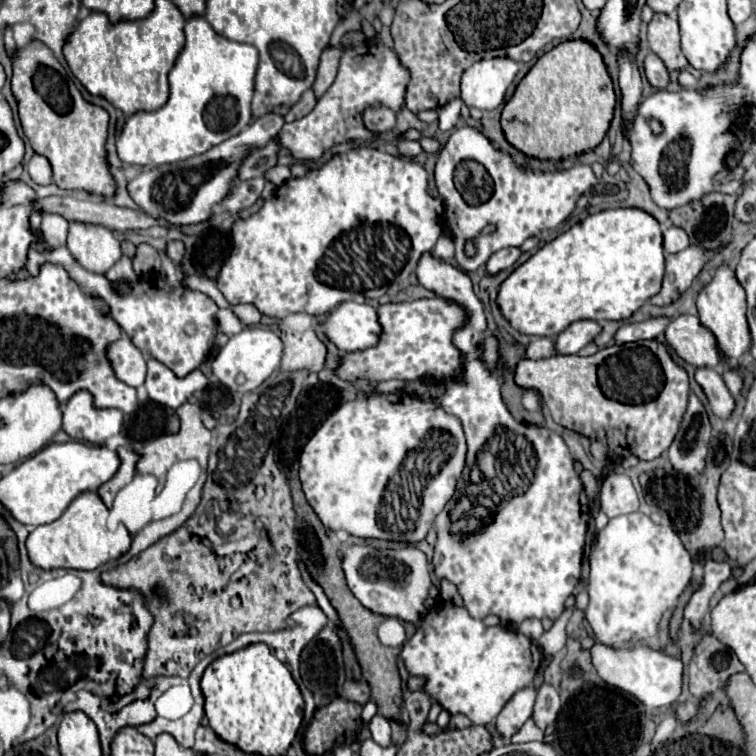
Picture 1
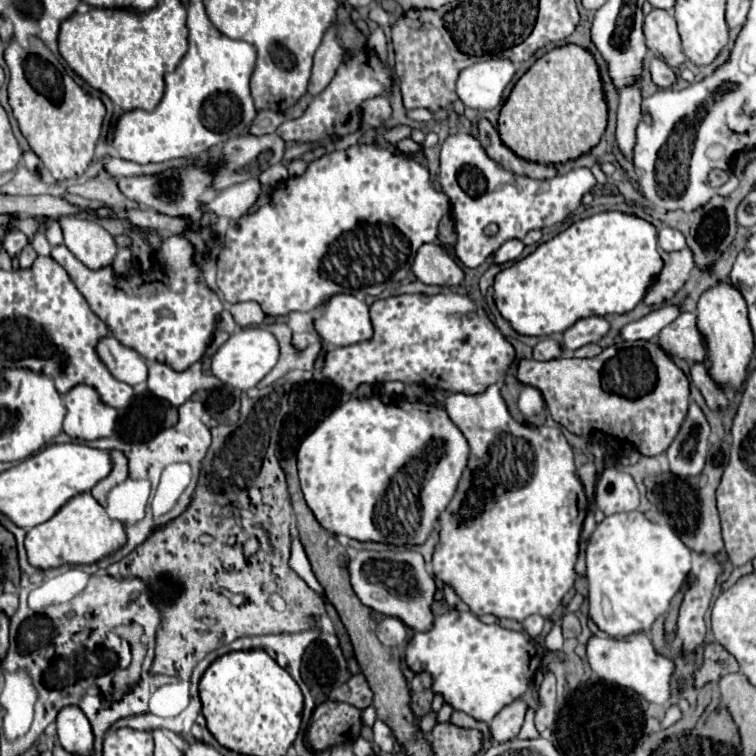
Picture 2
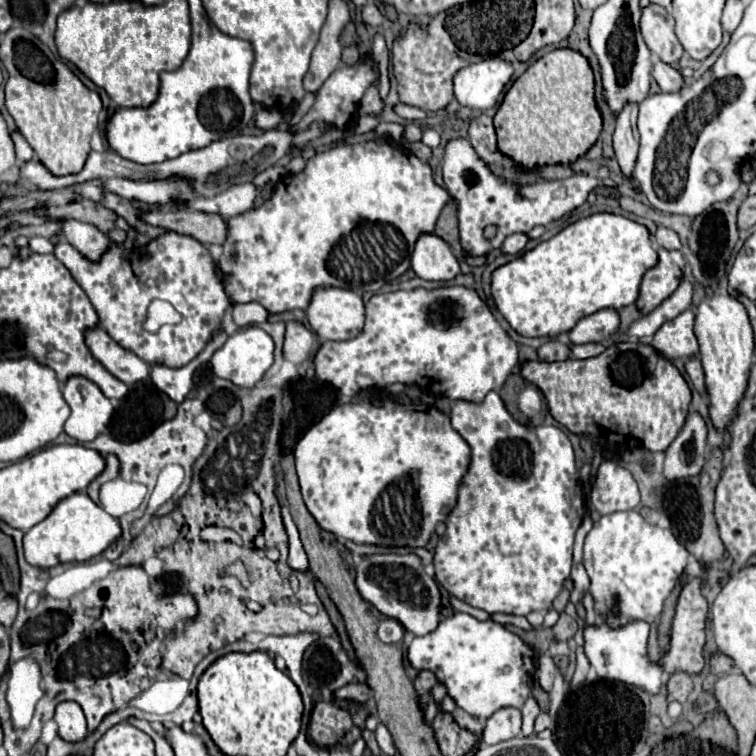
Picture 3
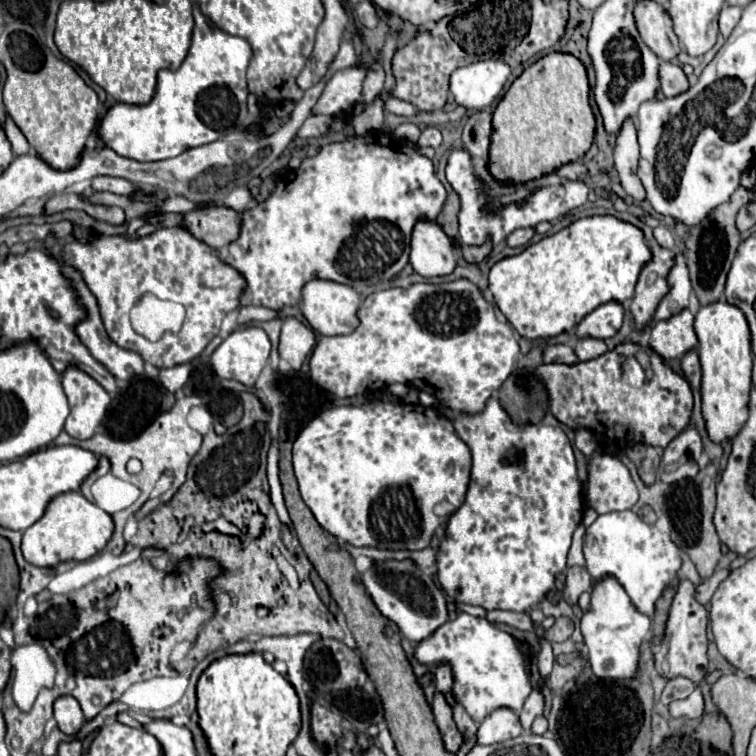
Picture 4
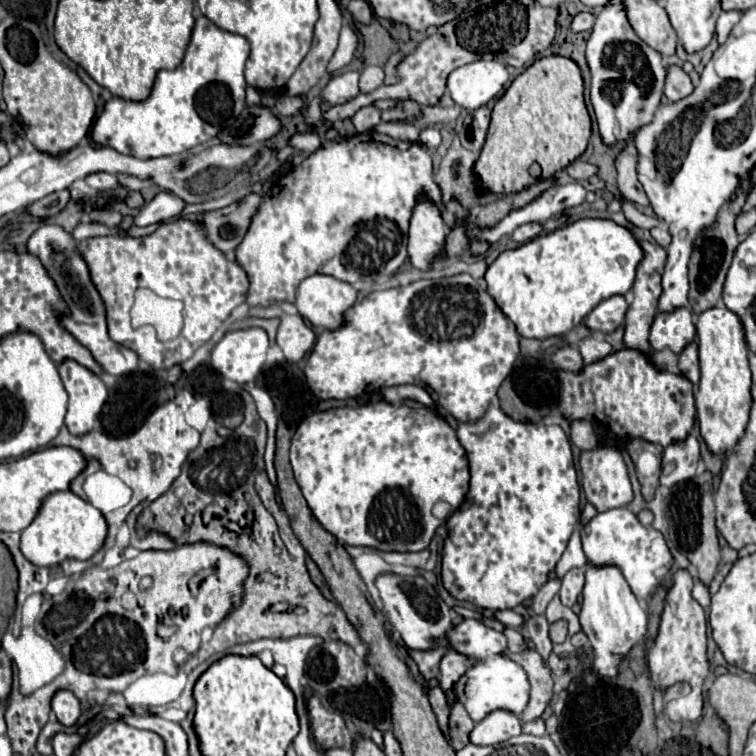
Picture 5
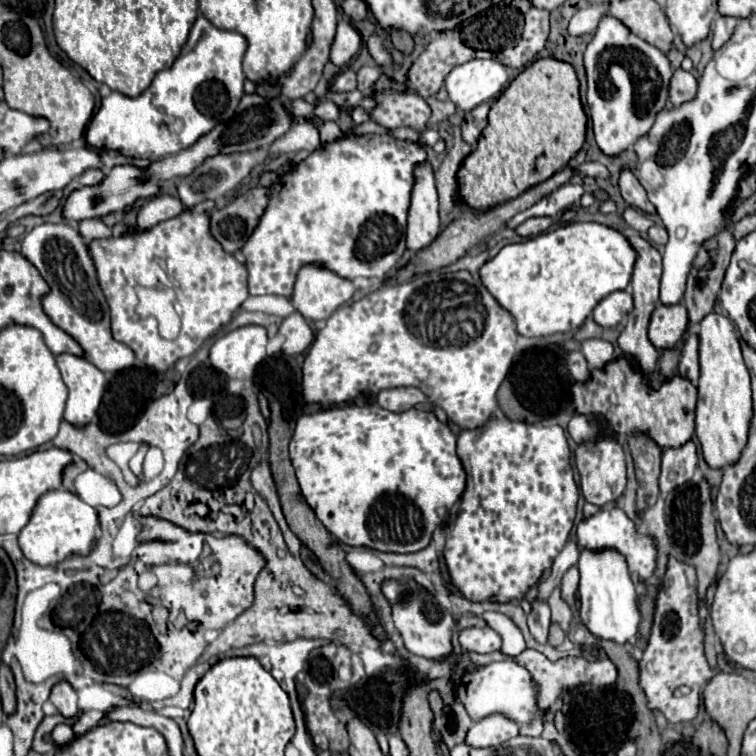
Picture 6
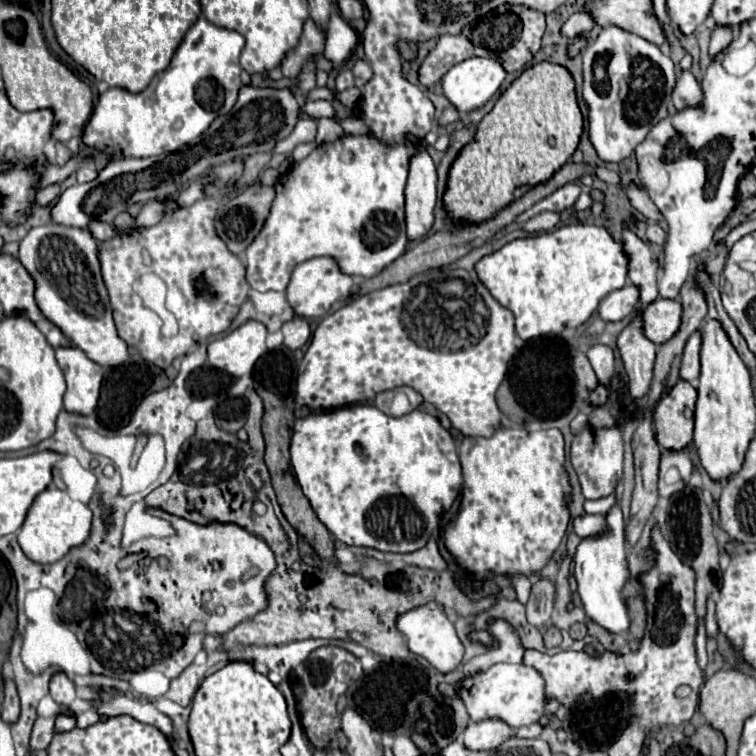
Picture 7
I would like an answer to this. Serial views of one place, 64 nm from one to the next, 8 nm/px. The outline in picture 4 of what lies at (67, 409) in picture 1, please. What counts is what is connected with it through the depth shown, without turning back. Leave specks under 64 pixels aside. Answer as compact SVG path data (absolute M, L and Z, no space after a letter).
M68 366L62 372L62 386L70 402L70 414L64 430L78 440L92 438L100 420L108 412L108 392L86 372L76 366Z

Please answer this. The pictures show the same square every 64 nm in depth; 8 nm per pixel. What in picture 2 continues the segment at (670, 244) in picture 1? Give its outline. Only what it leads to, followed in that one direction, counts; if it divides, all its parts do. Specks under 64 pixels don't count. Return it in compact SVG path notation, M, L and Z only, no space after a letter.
M664 226L664 228L658 232L658 246L660 246L662 250L668 250L668 252L672 252L672 250L682 250L682 248L686 246L686 240L684 240L684 236L682 236L678 230Z

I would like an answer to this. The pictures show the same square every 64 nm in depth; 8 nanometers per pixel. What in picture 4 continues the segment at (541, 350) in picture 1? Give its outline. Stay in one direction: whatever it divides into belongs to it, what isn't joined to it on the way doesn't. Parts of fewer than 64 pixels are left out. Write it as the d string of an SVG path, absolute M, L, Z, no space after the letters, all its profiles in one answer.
M550 344L544 348L544 362L548 362L548 364L552 364L552 362L576 364L578 356L572 350L572 346L568 346L568 344Z

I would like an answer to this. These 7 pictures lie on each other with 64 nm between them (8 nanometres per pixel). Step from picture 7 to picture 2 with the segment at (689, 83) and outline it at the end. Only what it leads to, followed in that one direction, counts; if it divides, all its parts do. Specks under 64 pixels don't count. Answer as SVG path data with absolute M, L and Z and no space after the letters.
M658 58L650 60L650 74L652 74L652 80L658 88L672 88L676 84L674 70Z

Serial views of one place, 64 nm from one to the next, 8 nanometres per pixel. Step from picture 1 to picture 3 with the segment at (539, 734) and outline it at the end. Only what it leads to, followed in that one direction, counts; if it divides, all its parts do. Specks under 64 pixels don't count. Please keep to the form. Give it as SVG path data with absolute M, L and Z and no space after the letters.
M528 698L520 712L522 712L522 734L530 736L534 732L534 720L540 714L540 706L538 706L536 698Z

